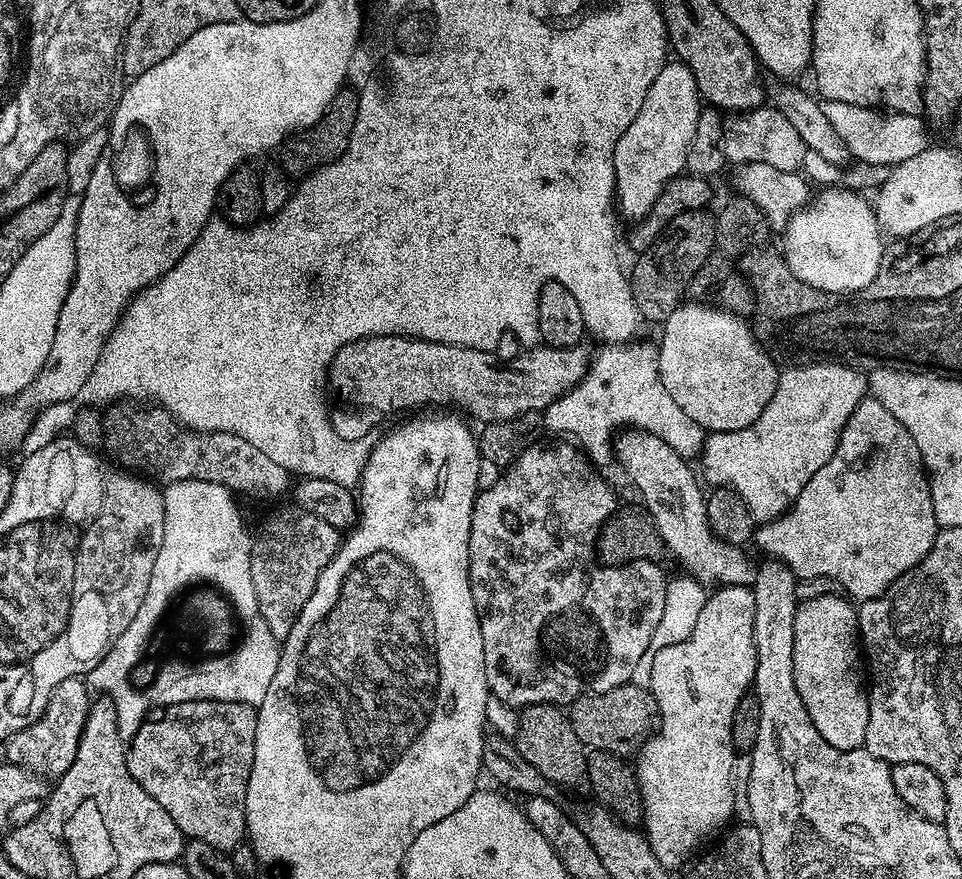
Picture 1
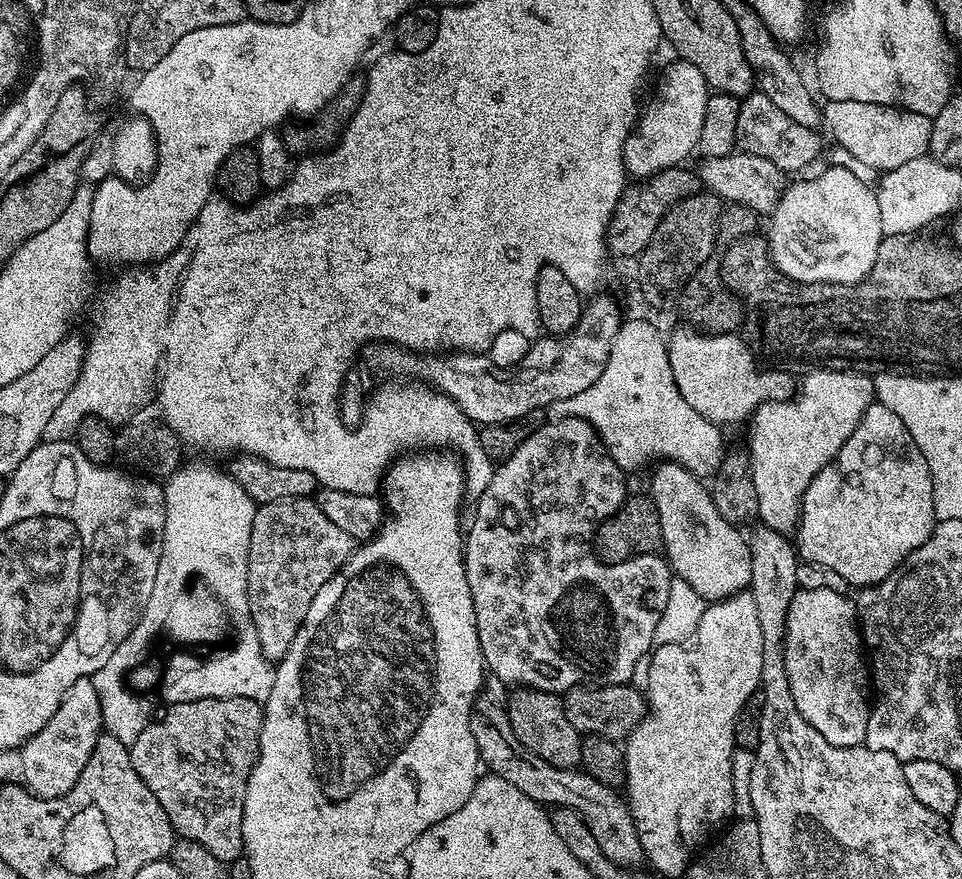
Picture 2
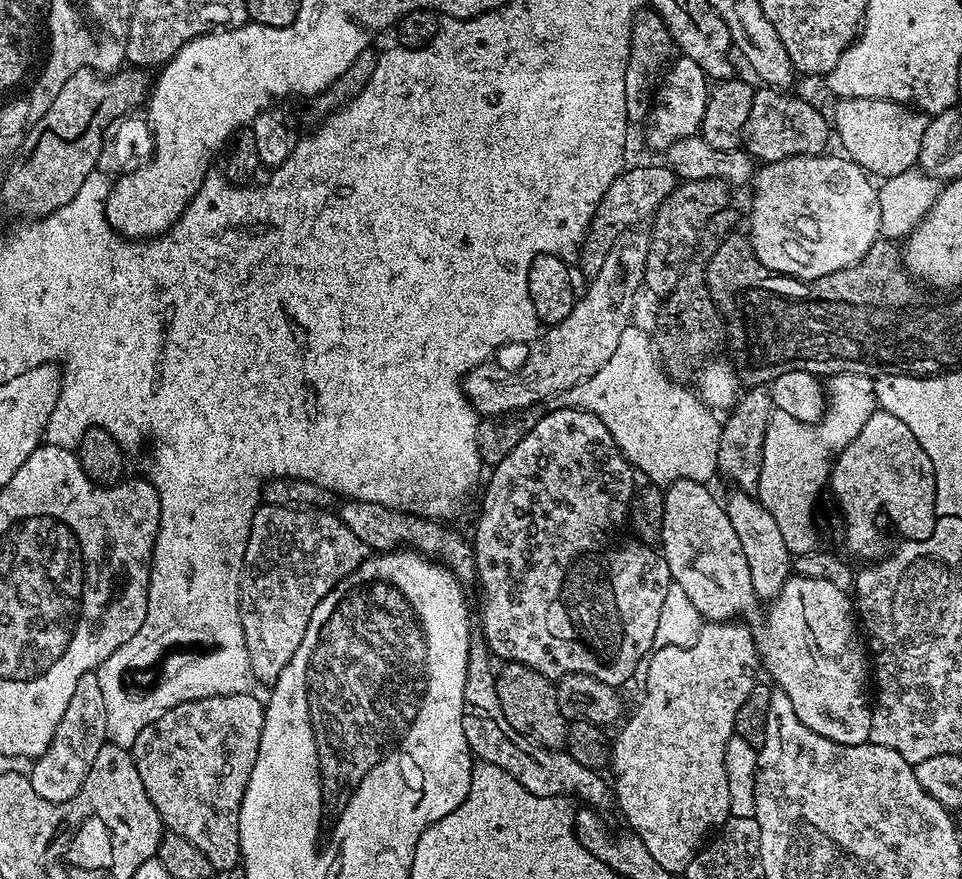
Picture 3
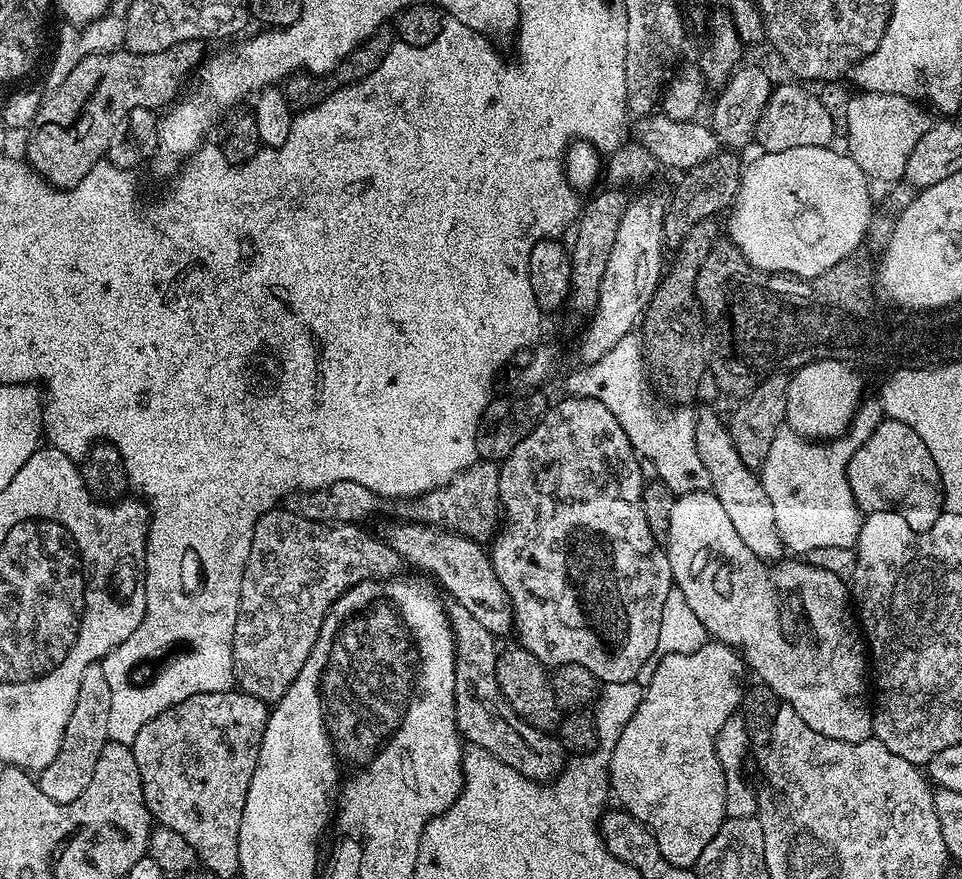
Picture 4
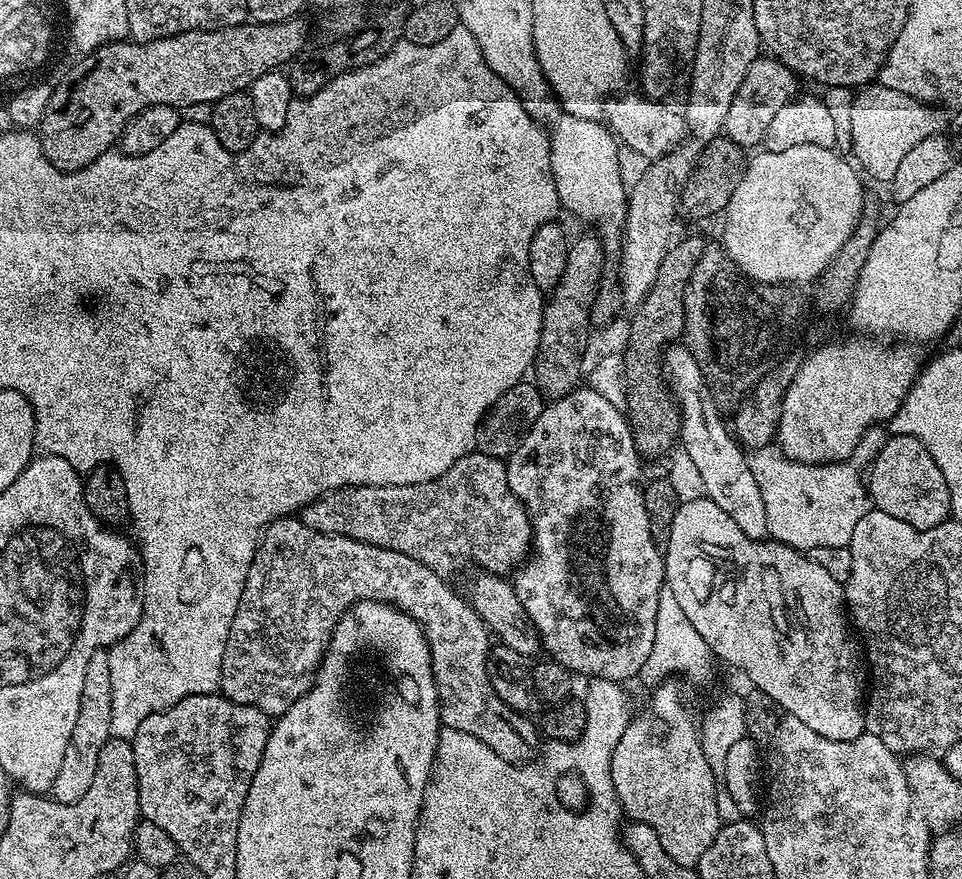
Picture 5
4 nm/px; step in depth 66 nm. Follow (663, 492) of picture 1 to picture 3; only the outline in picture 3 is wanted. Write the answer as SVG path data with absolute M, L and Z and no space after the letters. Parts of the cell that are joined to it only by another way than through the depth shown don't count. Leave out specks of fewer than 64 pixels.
M699 479L678 480L667 485L662 518L662 555L670 566L672 582L682 586L686 595L708 622L732 622L758 603L756 588L742 554L742 542L730 526L728 509L712 497Z

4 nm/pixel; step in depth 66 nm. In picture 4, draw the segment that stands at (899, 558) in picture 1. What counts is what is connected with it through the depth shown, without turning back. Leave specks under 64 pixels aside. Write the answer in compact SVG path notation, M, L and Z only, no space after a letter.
M883 419L880 425L862 442L862 446L848 459L848 481L861 513L891 510L902 514L915 532L925 532L938 522L944 507L944 487L926 442L906 426L906 422Z

